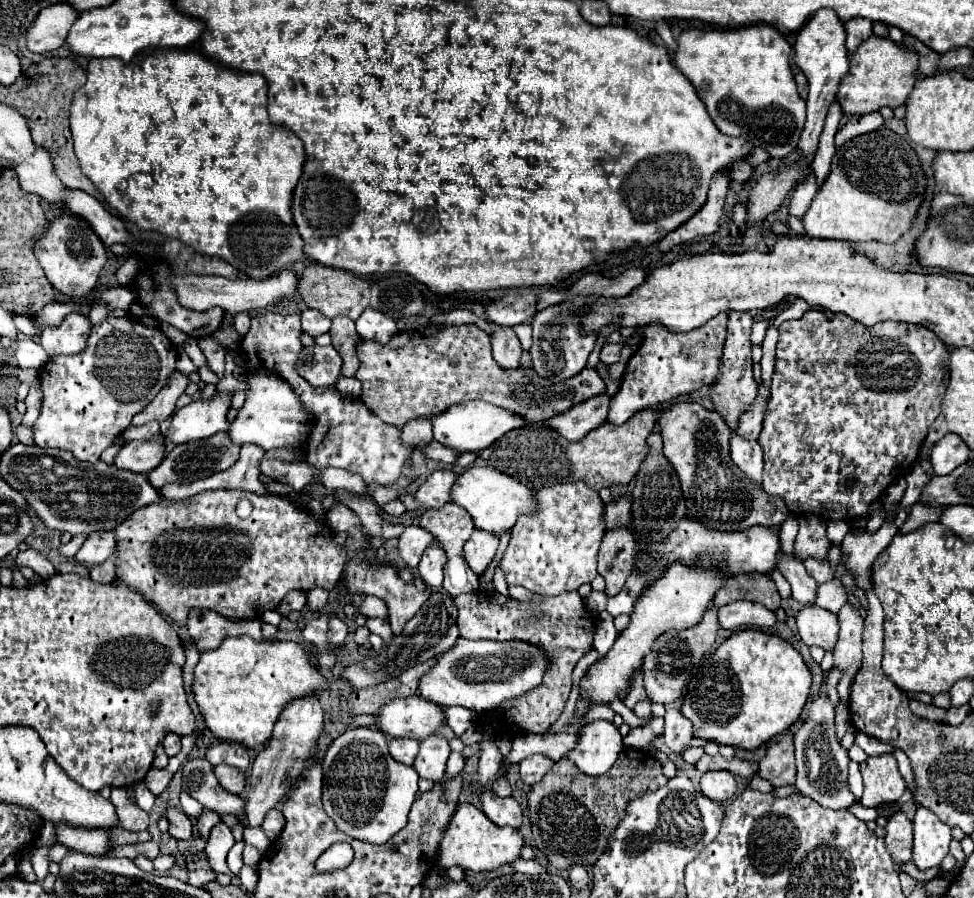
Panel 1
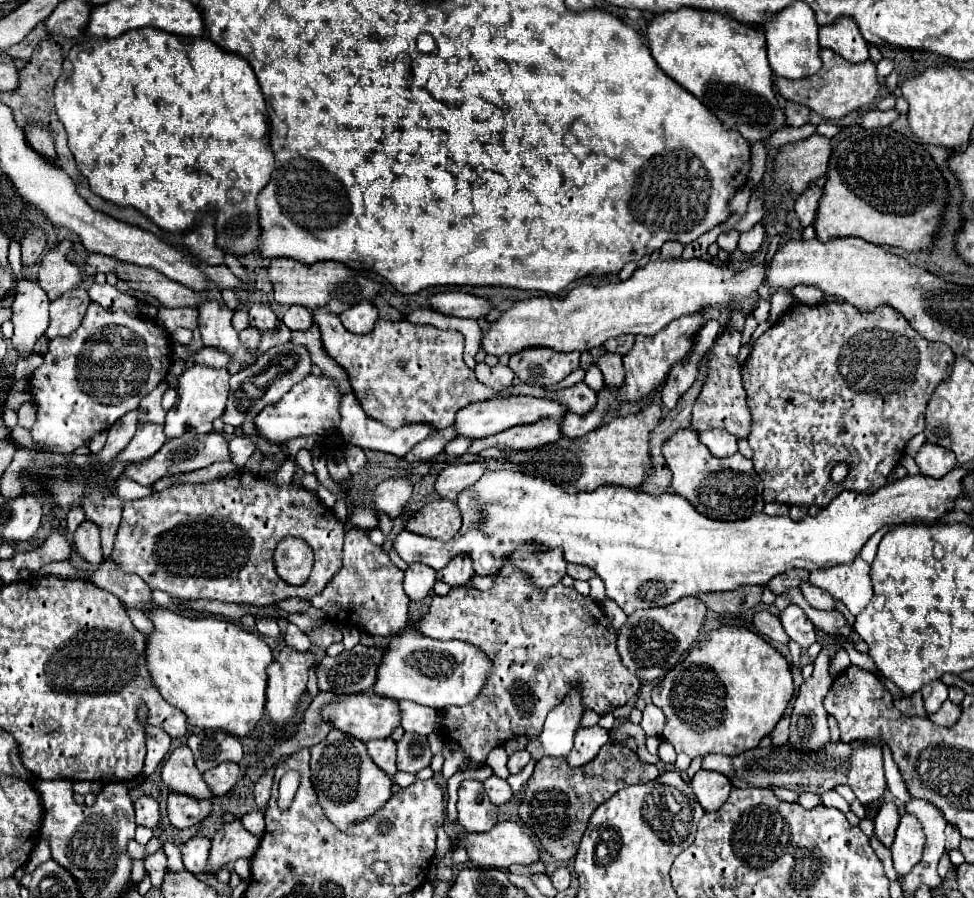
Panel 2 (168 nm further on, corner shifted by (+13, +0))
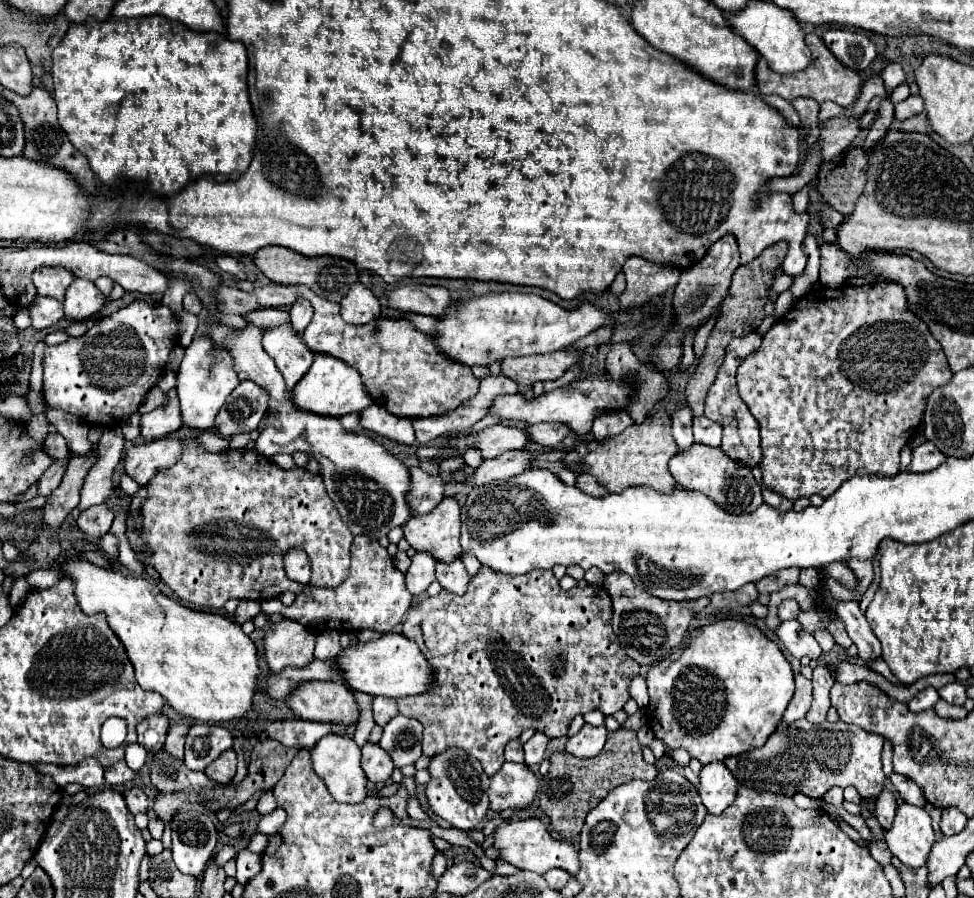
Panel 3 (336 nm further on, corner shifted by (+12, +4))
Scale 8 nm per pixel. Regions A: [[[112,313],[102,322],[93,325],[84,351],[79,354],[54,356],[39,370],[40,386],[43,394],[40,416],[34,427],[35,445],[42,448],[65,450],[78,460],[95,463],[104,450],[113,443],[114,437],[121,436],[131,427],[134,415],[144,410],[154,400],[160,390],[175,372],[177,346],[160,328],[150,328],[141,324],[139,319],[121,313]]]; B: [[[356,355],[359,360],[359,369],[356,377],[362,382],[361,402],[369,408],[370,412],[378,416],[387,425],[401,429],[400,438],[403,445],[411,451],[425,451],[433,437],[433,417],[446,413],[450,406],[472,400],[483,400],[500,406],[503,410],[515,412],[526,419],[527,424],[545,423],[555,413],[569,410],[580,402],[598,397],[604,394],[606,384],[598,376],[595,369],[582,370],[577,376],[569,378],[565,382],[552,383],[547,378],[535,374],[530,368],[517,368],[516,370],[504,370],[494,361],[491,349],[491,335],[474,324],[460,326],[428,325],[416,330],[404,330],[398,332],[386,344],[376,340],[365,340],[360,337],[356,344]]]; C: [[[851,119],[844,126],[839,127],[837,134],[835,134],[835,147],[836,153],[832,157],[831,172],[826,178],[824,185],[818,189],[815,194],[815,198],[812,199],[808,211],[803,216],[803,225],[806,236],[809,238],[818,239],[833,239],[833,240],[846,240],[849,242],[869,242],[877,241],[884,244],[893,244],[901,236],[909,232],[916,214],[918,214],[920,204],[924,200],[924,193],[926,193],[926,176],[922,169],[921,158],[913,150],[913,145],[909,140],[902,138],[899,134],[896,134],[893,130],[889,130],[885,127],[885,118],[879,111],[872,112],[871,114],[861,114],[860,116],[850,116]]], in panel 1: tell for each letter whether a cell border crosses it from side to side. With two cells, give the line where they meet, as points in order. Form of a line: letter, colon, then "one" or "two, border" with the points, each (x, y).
A: one
B: two, border (431, 420), (428, 417), (415, 417), (401, 429)
C: two, border (884, 127), (861, 133), (837, 147)

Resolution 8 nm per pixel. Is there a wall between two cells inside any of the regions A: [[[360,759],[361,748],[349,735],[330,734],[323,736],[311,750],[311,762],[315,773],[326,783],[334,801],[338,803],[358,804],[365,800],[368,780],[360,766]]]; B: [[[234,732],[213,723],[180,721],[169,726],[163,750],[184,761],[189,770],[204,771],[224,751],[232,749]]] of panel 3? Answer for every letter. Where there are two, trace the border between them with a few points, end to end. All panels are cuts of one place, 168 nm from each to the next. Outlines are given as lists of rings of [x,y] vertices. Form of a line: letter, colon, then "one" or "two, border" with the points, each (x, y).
A: one
B: two, border (190, 723), (184, 738), (183, 759)

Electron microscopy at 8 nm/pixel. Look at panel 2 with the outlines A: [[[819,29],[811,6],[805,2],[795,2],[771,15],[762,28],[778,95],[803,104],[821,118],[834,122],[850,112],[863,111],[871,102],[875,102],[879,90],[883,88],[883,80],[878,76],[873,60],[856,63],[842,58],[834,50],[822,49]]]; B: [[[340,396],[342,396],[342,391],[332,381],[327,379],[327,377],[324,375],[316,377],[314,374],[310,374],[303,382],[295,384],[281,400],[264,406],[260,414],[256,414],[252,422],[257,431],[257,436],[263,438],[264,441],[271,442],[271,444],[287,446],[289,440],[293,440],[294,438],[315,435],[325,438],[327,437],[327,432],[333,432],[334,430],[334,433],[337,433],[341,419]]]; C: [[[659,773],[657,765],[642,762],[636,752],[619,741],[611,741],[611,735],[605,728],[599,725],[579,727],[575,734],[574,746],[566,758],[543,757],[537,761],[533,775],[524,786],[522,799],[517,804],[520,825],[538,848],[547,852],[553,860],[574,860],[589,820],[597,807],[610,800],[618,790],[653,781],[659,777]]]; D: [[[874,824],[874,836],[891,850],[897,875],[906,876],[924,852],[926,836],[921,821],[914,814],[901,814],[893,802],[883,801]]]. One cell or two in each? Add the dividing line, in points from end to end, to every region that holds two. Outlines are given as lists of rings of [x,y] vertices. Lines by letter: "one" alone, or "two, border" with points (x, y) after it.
A: two, border (821, 48), (819, 50), (821, 66), (815, 73), (798, 79), (774, 75)
B: one
C: two, border (610, 741), (587, 764), (573, 768), (568, 764), (566, 758)
D: two, border (901, 814), (895, 832), (890, 849)

